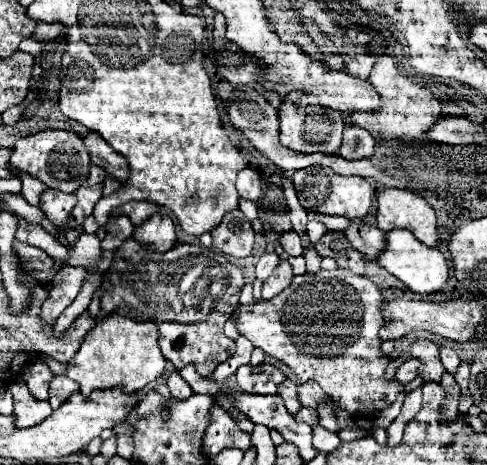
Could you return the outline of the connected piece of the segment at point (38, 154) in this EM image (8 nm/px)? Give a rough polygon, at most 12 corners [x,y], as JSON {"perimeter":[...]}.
{"perimeter":[[46,129],[18,139],[10,165],[74,193],[90,157],[80,135]]}

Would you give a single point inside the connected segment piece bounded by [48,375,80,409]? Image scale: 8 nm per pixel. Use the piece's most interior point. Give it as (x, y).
(61, 388)

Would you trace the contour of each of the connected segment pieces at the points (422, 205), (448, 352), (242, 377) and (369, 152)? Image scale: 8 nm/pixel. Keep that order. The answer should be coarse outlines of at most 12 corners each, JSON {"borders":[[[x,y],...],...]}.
{"borders":[[[382,189],[376,227],[438,245],[436,213],[408,189]],[[440,347],[440,359],[448,373],[460,365],[460,357],[450,347]],[[242,365],[246,393],[276,395],[284,375],[272,365]],[[346,127],[338,155],[368,159],[376,141],[368,131]]]}

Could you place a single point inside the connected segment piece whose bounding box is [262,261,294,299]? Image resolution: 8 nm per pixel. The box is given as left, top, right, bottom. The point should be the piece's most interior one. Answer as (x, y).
(282, 275)

